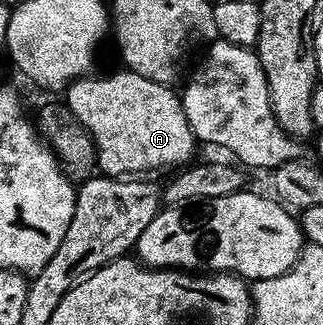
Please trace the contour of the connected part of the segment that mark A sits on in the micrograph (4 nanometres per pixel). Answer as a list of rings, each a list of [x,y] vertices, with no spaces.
[[[135,71],[105,77],[77,77],[67,86],[66,104],[96,144],[96,164],[105,177],[148,175],[151,169],[184,167],[193,160],[198,142],[188,126],[179,96]]]

